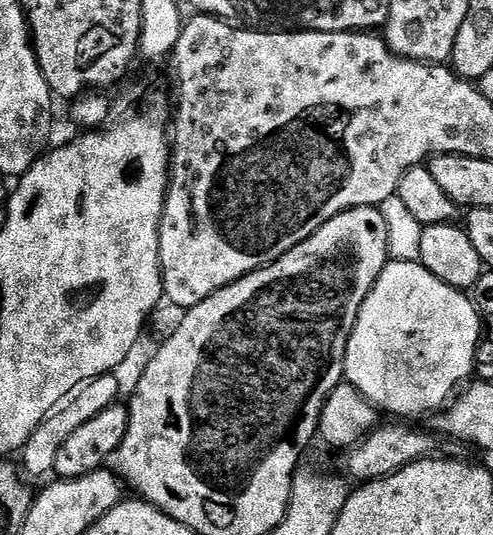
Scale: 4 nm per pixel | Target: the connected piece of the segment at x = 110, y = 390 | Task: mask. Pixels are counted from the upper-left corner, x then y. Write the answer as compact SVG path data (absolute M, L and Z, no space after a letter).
M115 372L104 373L93 381L86 382L85 385L74 387L74 391L66 391L66 395L62 395L62 399L58 399L58 403L54 403L54 407L46 415L44 422L37 427L34 435L30 435L30 439L24 444L22 469L29 478L51 474L54 470L54 459L58 459L58 447L62 447L62 443L66 443L66 439L70 435L74 435L74 431L78 431L78 427L82 427L82 423L90 423L90 419L94 419L94 415L117 404L119 397L116 396L120 393L120 381L116 376Z

